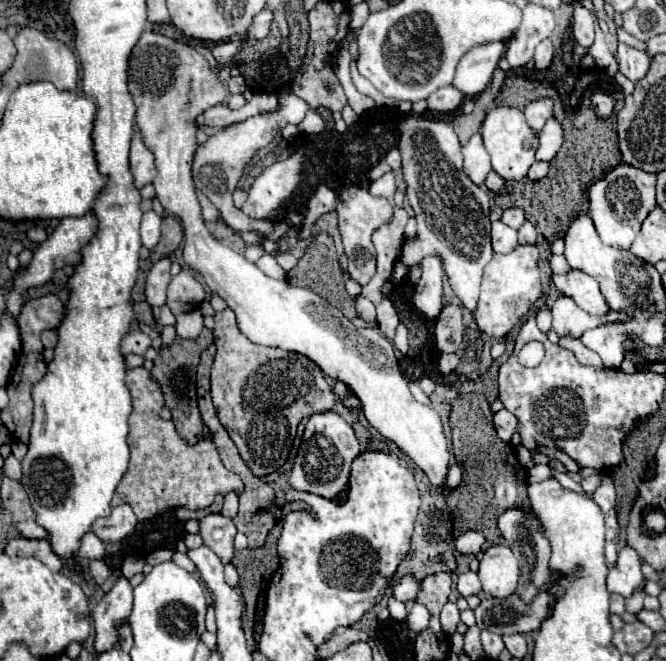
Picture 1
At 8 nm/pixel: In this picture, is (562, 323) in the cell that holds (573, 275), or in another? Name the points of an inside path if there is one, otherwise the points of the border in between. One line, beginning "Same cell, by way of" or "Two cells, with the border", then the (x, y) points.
Two cells, with the border (562, 296), (571, 297), (583, 311), (592, 316)

